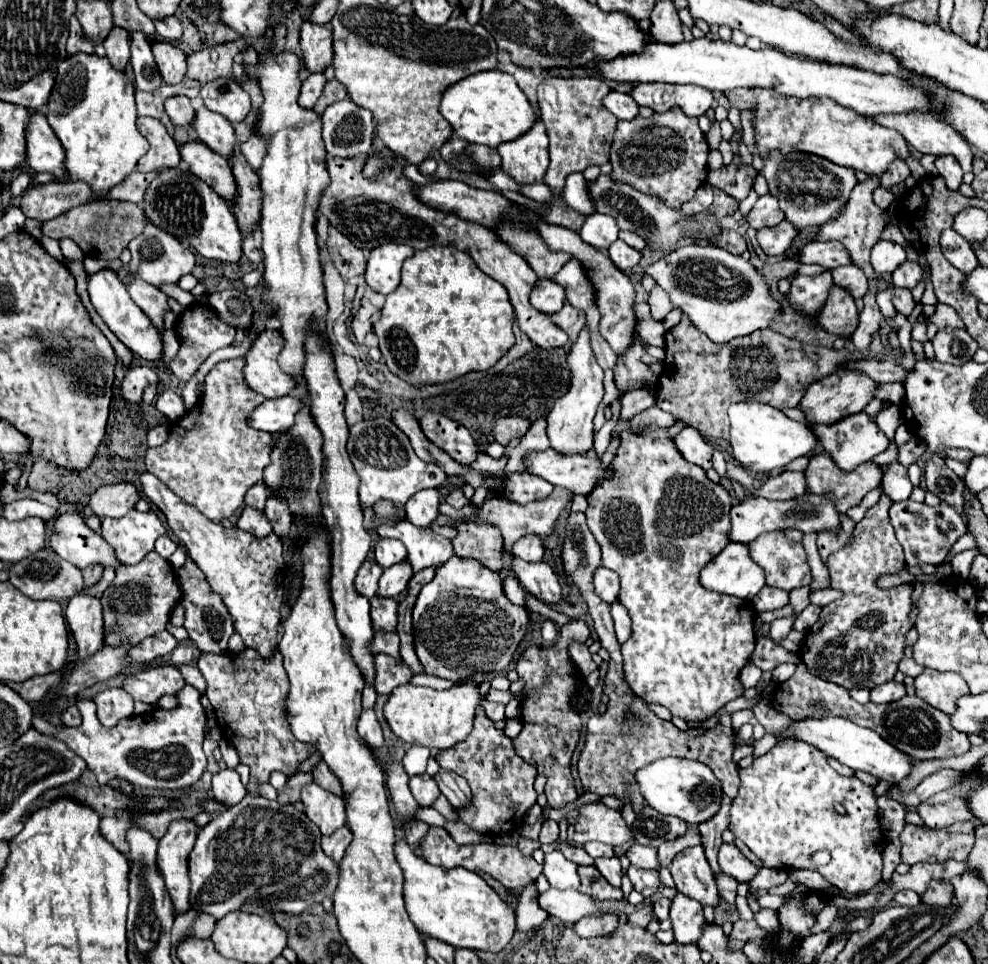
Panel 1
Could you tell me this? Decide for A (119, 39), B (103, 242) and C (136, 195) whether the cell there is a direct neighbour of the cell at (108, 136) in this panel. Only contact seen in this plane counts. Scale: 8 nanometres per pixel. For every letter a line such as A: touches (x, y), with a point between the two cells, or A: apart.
A: touches (113, 66)
B: touches (100, 199)
C: touches (120, 183)

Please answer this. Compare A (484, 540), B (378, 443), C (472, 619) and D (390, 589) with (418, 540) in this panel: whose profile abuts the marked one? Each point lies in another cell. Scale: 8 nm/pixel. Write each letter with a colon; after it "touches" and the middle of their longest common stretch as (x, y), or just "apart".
A: touches (452, 546)
B: touches (390, 525)
C: touches (445, 562)
D: touches (410, 566)

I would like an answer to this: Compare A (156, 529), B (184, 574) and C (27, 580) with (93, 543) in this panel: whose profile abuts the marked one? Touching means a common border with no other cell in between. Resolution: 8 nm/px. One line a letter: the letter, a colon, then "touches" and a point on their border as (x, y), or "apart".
A: touches (110, 546)
B: apart
C: touches (63, 558)

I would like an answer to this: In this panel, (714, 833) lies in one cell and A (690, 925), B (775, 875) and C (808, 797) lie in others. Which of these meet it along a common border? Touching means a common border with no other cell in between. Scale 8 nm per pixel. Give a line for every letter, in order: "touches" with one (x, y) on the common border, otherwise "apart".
A: apart
B: apart
C: touches (729, 813)

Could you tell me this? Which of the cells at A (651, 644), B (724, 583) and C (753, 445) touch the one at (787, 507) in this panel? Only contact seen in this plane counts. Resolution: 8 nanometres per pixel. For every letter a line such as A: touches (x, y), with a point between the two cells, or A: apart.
A: touches (729, 524)
B: touches (738, 543)
C: apart

